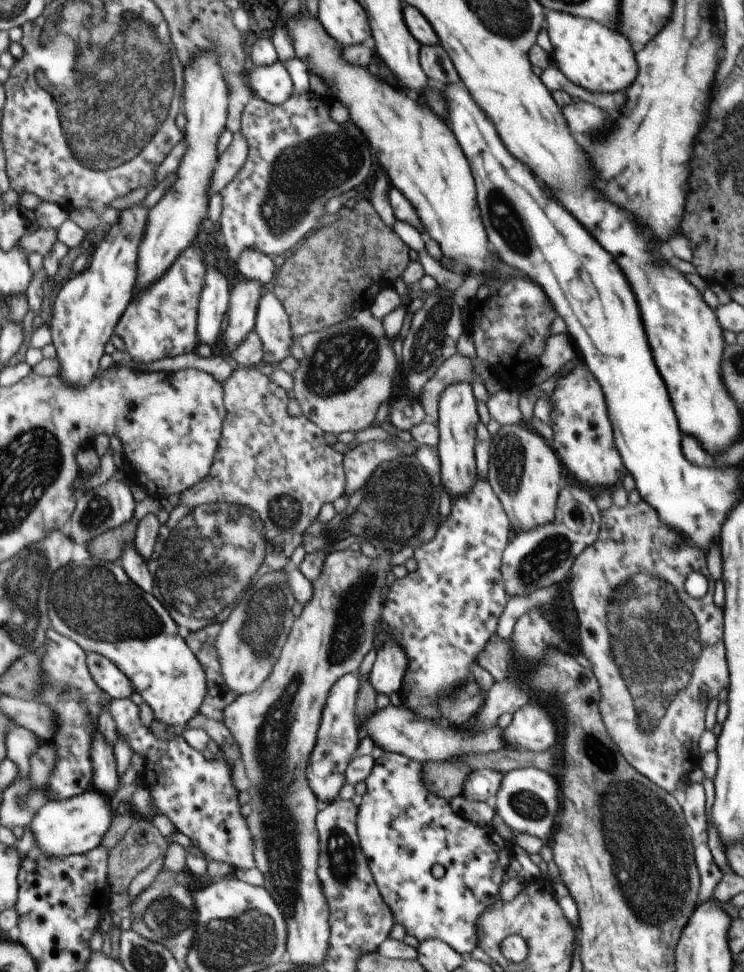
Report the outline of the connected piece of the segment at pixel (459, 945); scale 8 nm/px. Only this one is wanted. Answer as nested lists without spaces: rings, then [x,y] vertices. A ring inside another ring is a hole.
[[[386,751],[378,760],[375,760],[371,774],[365,779],[367,792],[362,798],[362,804],[357,808],[357,836],[370,872],[372,872],[372,877],[375,878],[378,892],[380,892],[384,903],[393,912],[395,923],[400,924],[408,935],[414,936],[419,942],[427,939],[439,939],[441,942],[448,944],[455,952],[464,956],[471,954],[477,946],[477,933],[475,931],[478,918],[487,907],[495,904],[500,899],[499,889],[503,884],[502,878],[507,872],[510,859],[514,858],[513,847],[515,843],[502,839],[491,825],[486,827],[465,820],[462,816],[453,812],[449,801],[433,796],[424,787],[421,778],[422,768],[422,764],[402,754],[390,753],[389,751]],[[436,864],[444,867],[444,876],[442,878],[434,878],[432,876],[432,868]]]

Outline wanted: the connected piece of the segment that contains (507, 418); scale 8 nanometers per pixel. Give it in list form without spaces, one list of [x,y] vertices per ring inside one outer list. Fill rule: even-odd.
[[[503,389],[490,396],[486,403],[490,419],[501,425],[524,424],[523,415],[519,410],[518,399],[520,392]]]

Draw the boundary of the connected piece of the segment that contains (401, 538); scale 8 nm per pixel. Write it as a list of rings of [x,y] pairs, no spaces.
[[[417,445],[415,452],[408,457],[400,457],[388,463],[383,462],[378,469],[370,476],[364,488],[354,492],[347,499],[347,506],[339,510],[337,514],[326,524],[318,520],[313,521],[301,537],[301,546],[306,553],[323,551],[333,553],[347,548],[347,544],[357,542],[360,544],[372,544],[377,553],[388,550],[392,554],[397,554],[405,546],[413,550],[420,547],[424,542],[430,541],[437,528],[435,518],[439,515],[439,492],[441,484],[441,465],[436,448],[429,445]]]

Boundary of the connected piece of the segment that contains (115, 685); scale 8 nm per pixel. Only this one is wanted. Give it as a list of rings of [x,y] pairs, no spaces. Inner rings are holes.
[[[88,654],[88,668],[93,680],[112,699],[130,698],[132,689],[130,680],[104,656]]]

